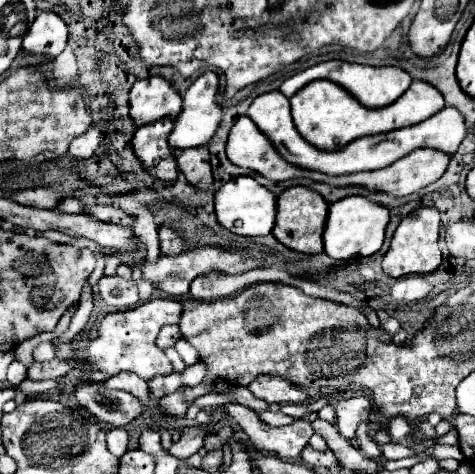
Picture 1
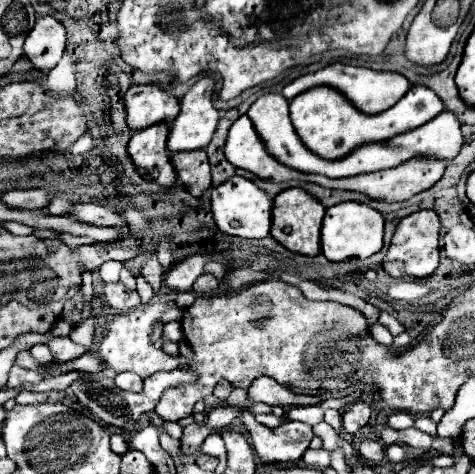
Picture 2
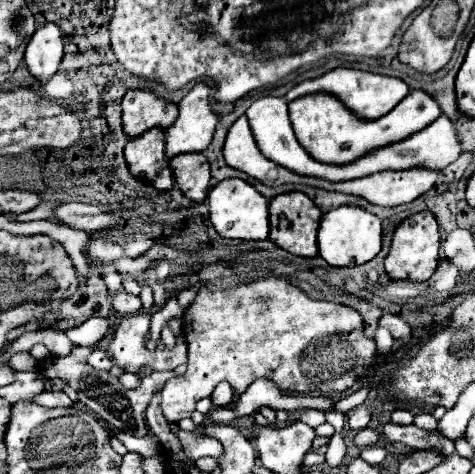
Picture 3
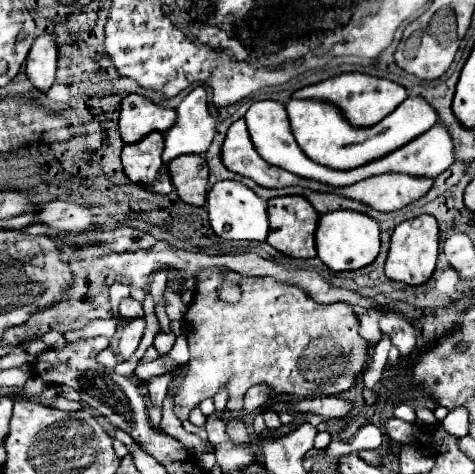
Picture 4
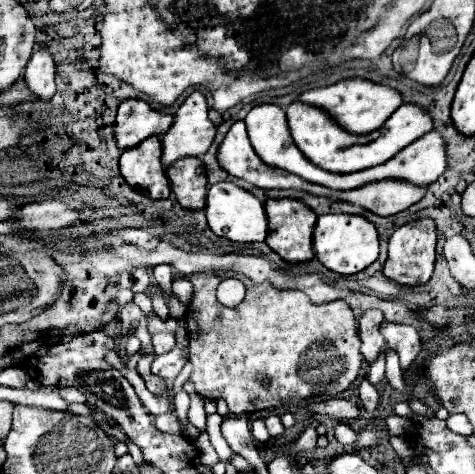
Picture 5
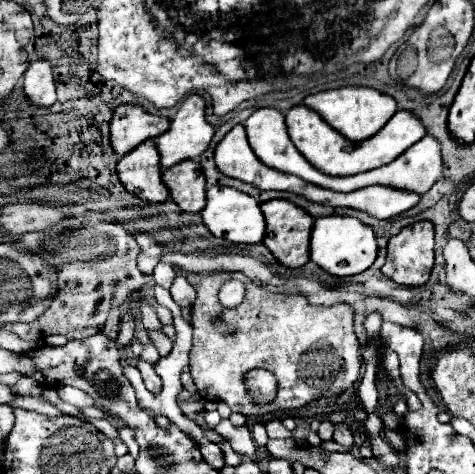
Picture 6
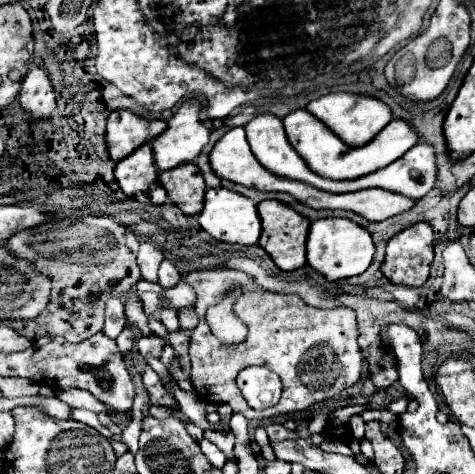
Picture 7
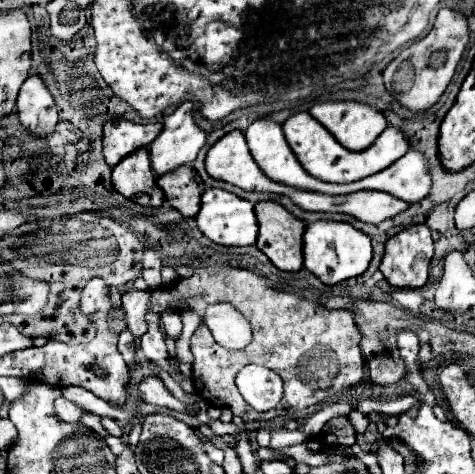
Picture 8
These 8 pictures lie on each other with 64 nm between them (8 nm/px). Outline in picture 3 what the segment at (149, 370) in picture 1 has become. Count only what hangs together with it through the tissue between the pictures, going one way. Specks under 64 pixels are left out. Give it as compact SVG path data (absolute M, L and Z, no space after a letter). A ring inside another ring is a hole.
M140 310L138 314L128 314L124 316L118 326L114 328L112 332L112 338L110 338L110 344L106 348L106 354L110 356L110 360L124 368L126 372L132 372L132 374L142 374L144 370L174 370L176 366L186 364L188 360L187 344L184 339L178 337L177 345L174 350L148 350L146 348L146 342L144 342L144 336L148 334L148 328L150 328L150 320L152 320L152 310Z

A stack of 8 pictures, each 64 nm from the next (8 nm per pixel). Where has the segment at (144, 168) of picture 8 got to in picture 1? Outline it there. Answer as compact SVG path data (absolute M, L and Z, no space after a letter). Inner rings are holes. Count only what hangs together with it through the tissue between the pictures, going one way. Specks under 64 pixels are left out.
M162 118L152 124L144 124L136 130L132 138L132 148L142 160L144 168L160 180L176 180L178 164L168 144L172 132L172 120Z

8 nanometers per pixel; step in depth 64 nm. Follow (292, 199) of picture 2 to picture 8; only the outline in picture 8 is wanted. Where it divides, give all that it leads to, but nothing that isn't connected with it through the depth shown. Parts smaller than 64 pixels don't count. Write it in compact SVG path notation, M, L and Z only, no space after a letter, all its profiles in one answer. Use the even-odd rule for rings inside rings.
M258 202L254 206L256 218L258 218L258 242L256 246L270 258L270 262L286 272L298 272L304 264L304 254L302 254L302 236L306 232L306 222L302 222L300 218L292 216L282 204L278 202Z

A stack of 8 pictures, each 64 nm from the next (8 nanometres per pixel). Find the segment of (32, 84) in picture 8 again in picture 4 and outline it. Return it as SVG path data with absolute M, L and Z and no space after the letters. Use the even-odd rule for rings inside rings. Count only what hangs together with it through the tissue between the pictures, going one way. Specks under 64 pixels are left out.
M46 32L34 40L26 58L26 74L38 90L46 92L54 84L56 62L58 62L56 34Z

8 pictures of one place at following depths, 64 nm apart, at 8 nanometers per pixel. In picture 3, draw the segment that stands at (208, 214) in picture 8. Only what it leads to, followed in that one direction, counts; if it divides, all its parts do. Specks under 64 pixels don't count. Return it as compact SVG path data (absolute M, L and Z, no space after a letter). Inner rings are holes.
M228 178L216 184L208 194L208 204L210 204L210 220L220 236L240 238L240 240L266 240L268 238L270 200L262 196L250 182L242 178Z

